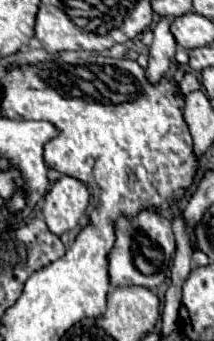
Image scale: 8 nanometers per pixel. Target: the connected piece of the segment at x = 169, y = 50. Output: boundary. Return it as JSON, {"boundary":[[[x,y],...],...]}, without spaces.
{"boundary":[[[163,16],[153,30],[155,40],[149,48],[149,66],[147,66],[147,78],[153,84],[159,82],[163,78],[163,74],[169,70],[171,58],[175,56],[175,50],[177,50],[177,42],[175,42],[175,36],[171,34],[169,26],[171,26],[171,18]]]}

